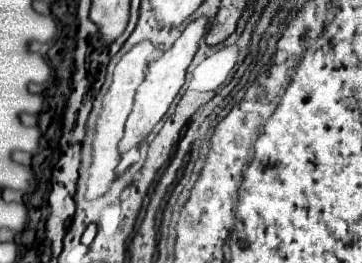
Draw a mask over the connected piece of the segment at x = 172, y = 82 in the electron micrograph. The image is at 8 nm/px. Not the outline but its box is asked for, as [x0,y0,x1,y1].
[119,17,207,153]

